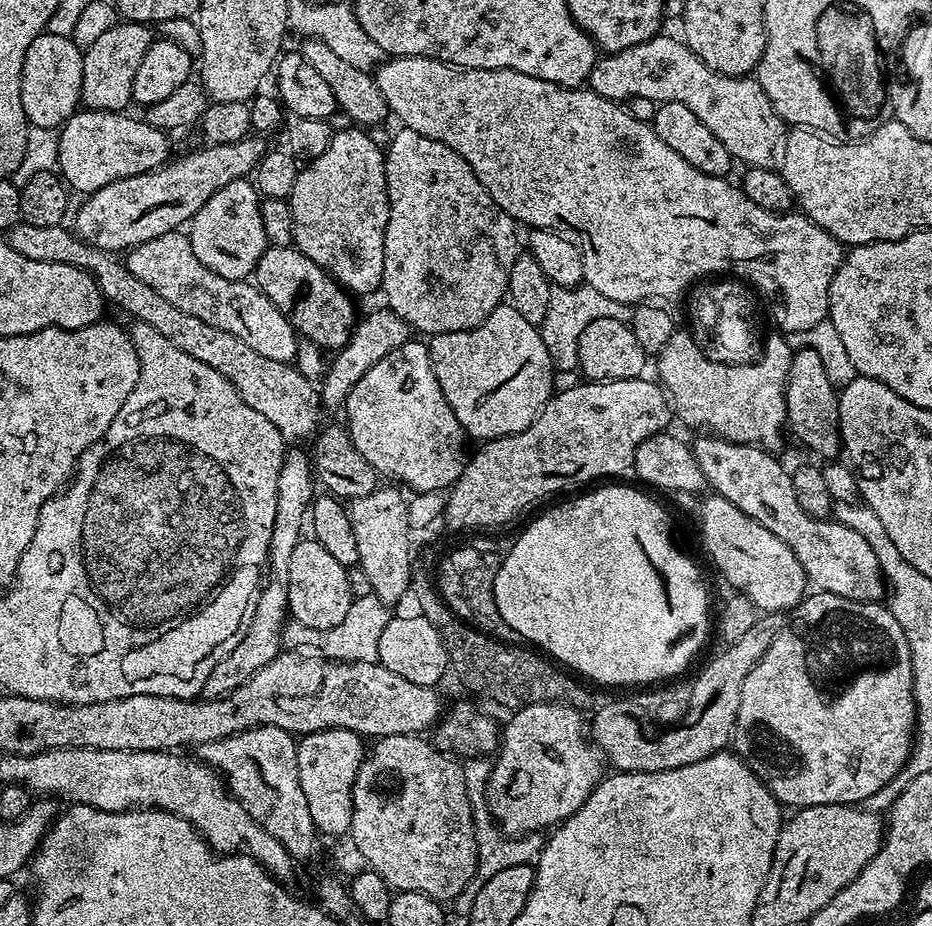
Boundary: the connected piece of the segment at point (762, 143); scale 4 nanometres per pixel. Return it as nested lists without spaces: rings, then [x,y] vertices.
[[[658,34],[638,46],[630,46],[630,50],[601,55],[590,74],[587,87],[602,98],[617,102],[627,102],[634,98],[650,98],[657,105],[665,104],[668,100],[682,102],[682,106],[688,107],[713,132],[714,138],[726,146],[733,161],[740,163],[741,160],[744,166],[753,168],[769,167],[781,155],[786,139],[786,125],[765,100],[762,86],[748,76],[727,76],[710,70],[710,66],[706,66],[706,62],[702,62],[702,58],[698,58],[698,54],[694,54],[694,50],[690,50],[683,39],[676,37],[675,40],[672,36],[664,35]]]

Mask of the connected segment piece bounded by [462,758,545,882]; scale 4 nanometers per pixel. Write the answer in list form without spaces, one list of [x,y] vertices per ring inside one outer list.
[[[468,758],[462,764],[464,777],[466,778],[466,790],[472,807],[472,821],[476,824],[474,826],[474,834],[476,835],[476,880],[480,882],[494,878],[494,874],[498,874],[498,870],[507,870],[510,866],[532,864],[539,857],[541,850],[544,849],[545,841],[545,837],[540,834],[525,834],[513,838],[502,831],[499,823],[493,817],[488,802],[488,779],[492,773],[492,765],[493,761],[488,758]]]

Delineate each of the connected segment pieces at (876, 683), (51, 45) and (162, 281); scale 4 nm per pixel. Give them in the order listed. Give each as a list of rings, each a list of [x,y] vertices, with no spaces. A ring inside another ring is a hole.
[[[816,590],[805,595],[796,605],[794,615],[796,617],[793,620],[791,617],[780,629],[774,642],[770,642],[770,650],[762,654],[754,670],[746,674],[746,682],[742,682],[742,702],[738,702],[734,752],[741,760],[748,763],[750,771],[772,791],[772,796],[779,800],[781,805],[788,807],[789,804],[789,809],[799,810],[819,804],[856,806],[861,802],[867,802],[874,794],[878,794],[878,790],[882,790],[882,786],[889,784],[902,771],[912,754],[916,731],[916,699],[912,696],[910,642],[906,642],[906,634],[902,626],[898,626],[898,618],[894,618],[891,607],[880,602],[851,600],[842,598],[838,594]]]
[[[41,32],[22,62],[20,98],[24,117],[33,128],[59,129],[81,107],[82,62],[84,54],[75,41],[66,36]]]
[[[183,231],[162,234],[162,238],[150,238],[150,242],[127,249],[126,263],[138,282],[146,282],[146,286],[162,294],[162,298],[178,306],[178,310],[186,310],[186,314],[194,314],[194,318],[202,318],[202,322],[210,322],[210,326],[234,334],[234,338],[274,362],[292,364],[295,361],[298,333],[282,310],[278,310],[255,283],[222,278],[222,274],[214,274],[214,270],[202,266]]]

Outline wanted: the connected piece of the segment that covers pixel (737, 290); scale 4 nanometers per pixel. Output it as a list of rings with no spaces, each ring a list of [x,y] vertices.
[[[734,278],[704,280],[691,287],[687,300],[689,331],[711,361],[742,365],[760,358],[764,341],[761,301],[749,285]]]

